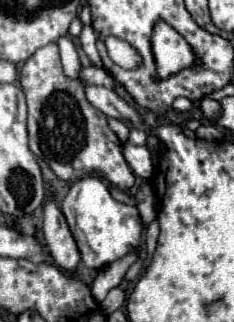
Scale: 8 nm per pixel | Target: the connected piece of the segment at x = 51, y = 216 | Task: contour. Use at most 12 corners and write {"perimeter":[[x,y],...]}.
{"perimeter":[[56,202],[44,206],[44,240],[62,270],[82,256]]}

